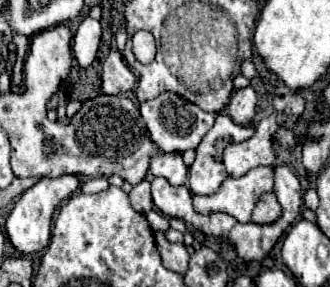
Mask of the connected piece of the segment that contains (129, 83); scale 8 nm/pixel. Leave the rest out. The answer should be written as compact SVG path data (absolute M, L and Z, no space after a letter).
M111 49L110 55L102 63L102 93L104 95L122 95L132 91L136 85L134 73L122 61L118 51Z

